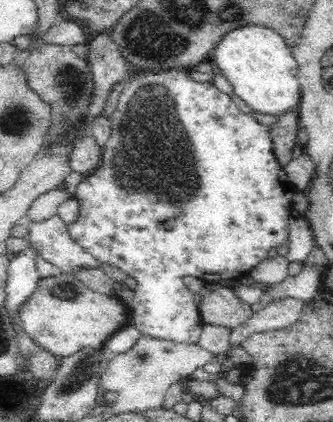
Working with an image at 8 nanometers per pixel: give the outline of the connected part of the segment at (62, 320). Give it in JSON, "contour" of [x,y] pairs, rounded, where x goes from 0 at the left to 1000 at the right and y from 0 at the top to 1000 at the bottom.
{"contour":[[[168,642],[159,654],[123,656],[105,692],[63,727],[60,756],[72,787],[102,810],[186,846],[219,846],[237,832],[297,834],[333,794],[393,765],[390,727],[333,692],[291,692],[267,682],[225,649]]]}

